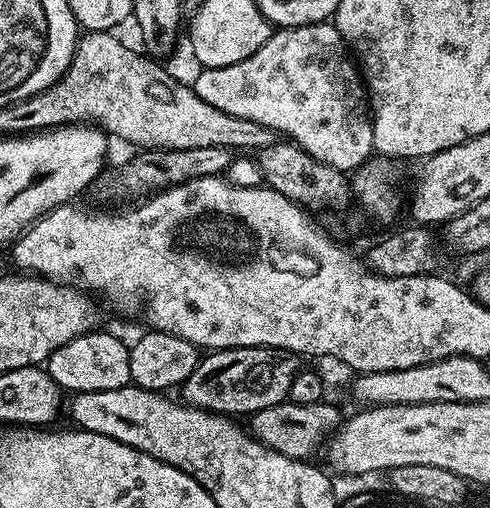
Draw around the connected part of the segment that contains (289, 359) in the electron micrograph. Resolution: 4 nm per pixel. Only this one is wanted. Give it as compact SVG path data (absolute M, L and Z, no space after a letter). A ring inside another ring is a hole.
M266 346L212 351L200 359L198 367L180 386L180 397L187 405L211 413L250 416L288 399L292 380L301 368L299 362L298 355Z

